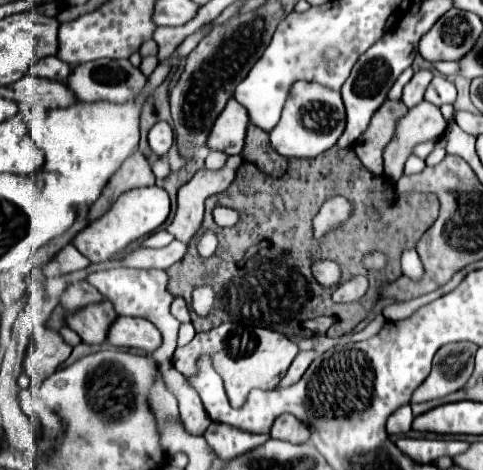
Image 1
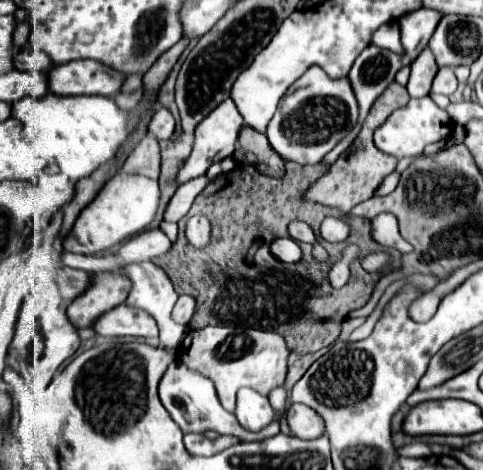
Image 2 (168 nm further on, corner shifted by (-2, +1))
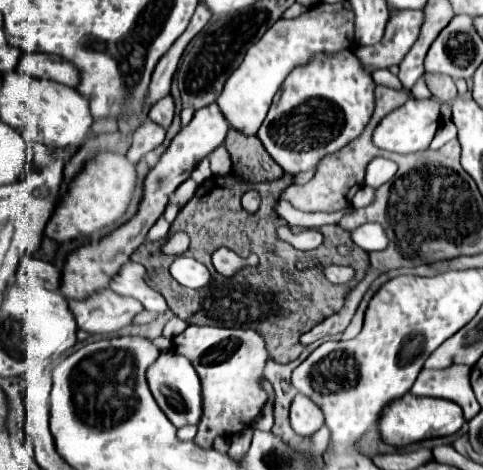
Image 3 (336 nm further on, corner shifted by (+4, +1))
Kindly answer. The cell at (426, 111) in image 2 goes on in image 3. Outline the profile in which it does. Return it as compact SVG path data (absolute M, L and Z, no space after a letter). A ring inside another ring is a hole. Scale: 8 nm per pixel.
M411 98L403 106L399 106L397 110L389 112L379 122L379 126L373 132L373 142L381 150L411 154L411 152L419 152L419 150L429 148L437 128L439 128L439 102L435 98L427 98L427 100Z

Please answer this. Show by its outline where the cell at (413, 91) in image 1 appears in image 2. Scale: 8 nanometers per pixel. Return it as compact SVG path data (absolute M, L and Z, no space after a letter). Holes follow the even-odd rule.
M425 48L411 64L411 76L407 82L407 92L411 98L423 98L431 92L431 82L437 74L437 62L429 48Z

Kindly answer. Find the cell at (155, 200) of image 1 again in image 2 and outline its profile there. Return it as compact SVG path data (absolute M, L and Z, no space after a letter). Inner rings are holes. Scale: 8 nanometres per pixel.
M125 172L115 174L95 196L95 200L79 214L79 220L75 222L73 230L67 234L63 242L63 248L77 254L97 254L109 250L111 246L149 228L149 224L157 216L159 198L161 190L155 180Z

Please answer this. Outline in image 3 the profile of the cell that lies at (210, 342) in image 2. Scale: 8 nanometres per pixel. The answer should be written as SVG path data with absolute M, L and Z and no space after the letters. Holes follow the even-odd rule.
M189 326L173 338L173 344L179 354L191 360L197 376L201 378L203 414L193 442L201 448L213 448L213 440L217 436L231 436L249 428L267 402L267 392L259 386L259 378L269 358L265 340L255 330Z

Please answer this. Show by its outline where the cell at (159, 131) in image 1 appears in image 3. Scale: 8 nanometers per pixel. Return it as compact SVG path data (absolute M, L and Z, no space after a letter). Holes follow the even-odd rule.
M167 94L165 98L161 98L161 102L157 102L157 106L153 106L153 110L149 110L149 118L157 124L161 124L163 128L169 128L171 120L175 114L175 102L173 96Z

